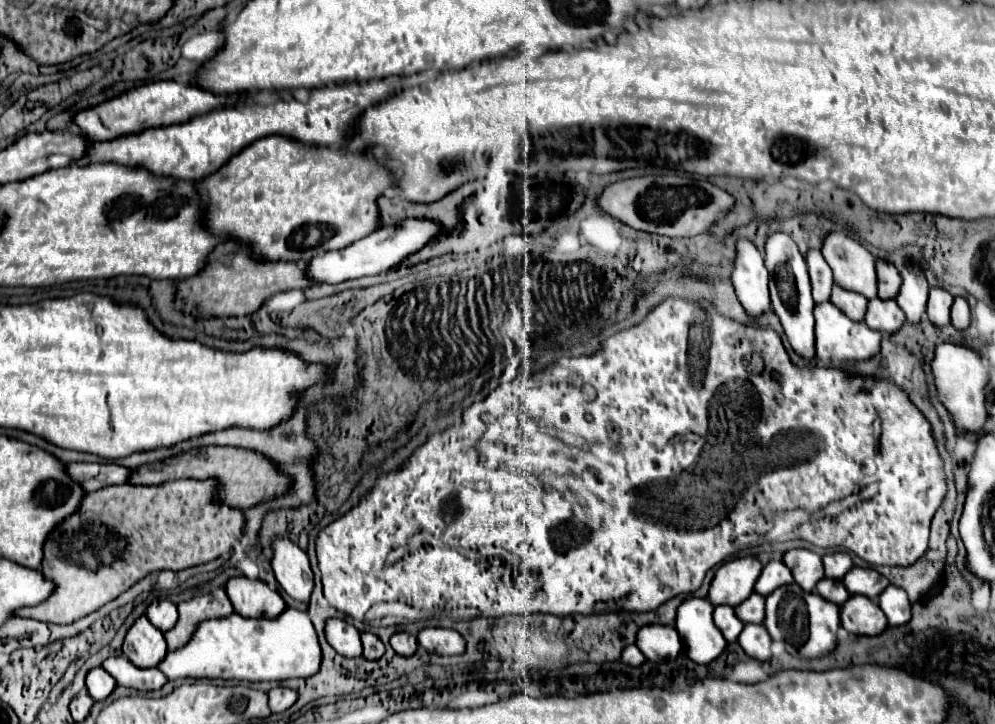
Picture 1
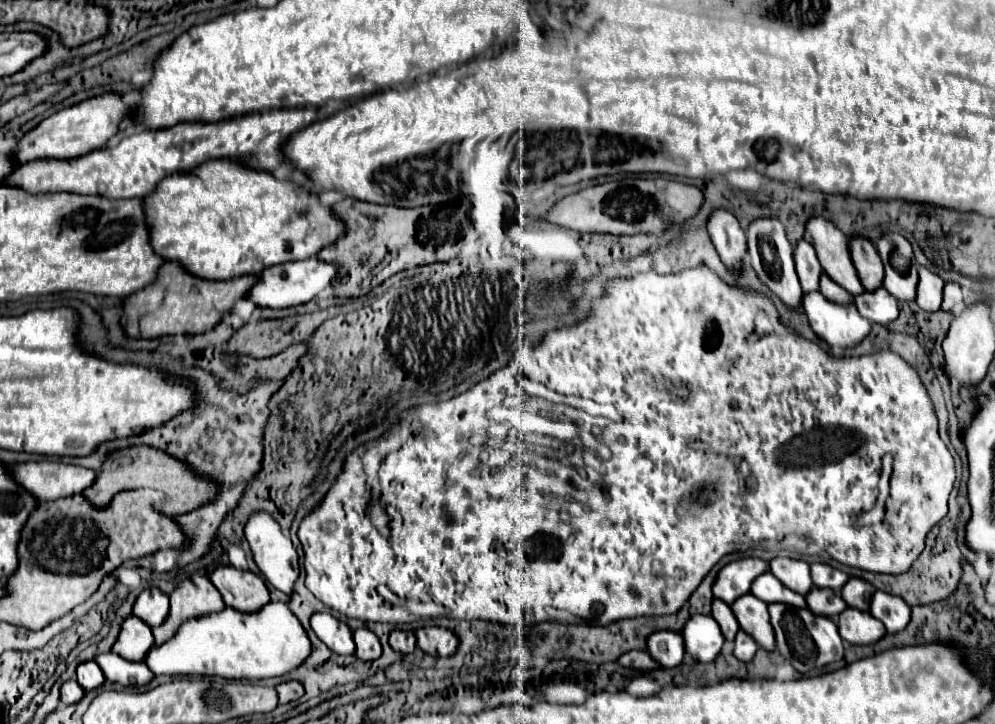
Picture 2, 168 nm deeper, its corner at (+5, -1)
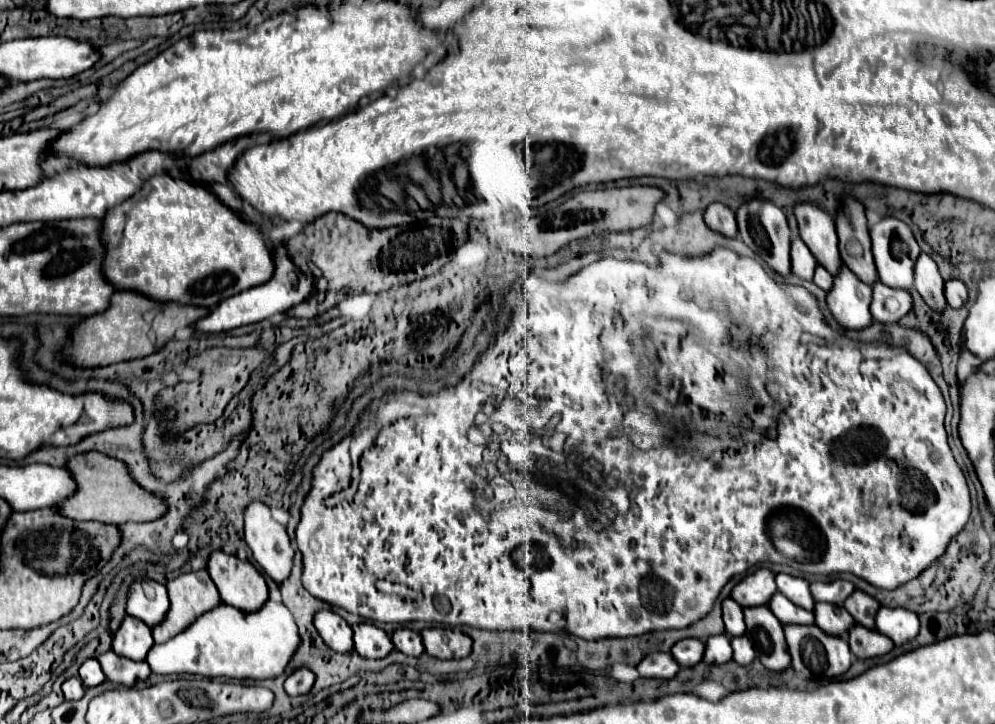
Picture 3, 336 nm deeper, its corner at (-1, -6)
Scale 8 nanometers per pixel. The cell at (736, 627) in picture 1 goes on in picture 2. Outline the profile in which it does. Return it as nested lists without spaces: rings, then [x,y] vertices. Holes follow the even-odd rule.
[[[715,599],[715,601],[713,601],[713,613],[711,613],[711,615],[713,615],[713,619],[719,623],[719,627],[721,627],[721,631],[723,631],[723,637],[725,637],[727,641],[733,641],[733,639],[735,639],[735,633],[739,631],[739,623],[737,623],[737,619],[735,619],[731,607],[729,607],[725,601]]]

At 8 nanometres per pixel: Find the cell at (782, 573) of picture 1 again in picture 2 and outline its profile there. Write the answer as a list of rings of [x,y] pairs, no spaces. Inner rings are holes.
[[[763,573],[763,577],[759,577],[751,589],[751,593],[755,597],[759,597],[761,601],[769,603],[785,603],[791,607],[807,607],[805,597],[799,597],[797,593],[791,593],[791,589],[783,589],[783,585],[779,585],[779,581],[775,581],[775,577],[771,573]]]

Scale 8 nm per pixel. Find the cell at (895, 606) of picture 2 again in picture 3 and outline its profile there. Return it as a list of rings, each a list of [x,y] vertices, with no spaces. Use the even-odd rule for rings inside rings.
[[[881,606],[875,620],[877,620],[877,630],[889,636],[895,642],[895,646],[913,640],[919,632],[919,618],[907,608]]]

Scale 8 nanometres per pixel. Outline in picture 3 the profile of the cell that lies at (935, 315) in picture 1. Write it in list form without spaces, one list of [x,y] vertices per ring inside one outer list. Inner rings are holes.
[[[921,254],[915,262],[915,288],[925,300],[925,304],[937,312],[941,312],[947,306],[943,286],[945,280],[941,278],[937,264],[927,254]]]

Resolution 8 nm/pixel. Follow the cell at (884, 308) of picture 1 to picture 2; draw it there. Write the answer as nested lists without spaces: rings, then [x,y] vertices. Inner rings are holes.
[[[883,287],[875,291],[863,291],[861,295],[855,297],[855,305],[865,319],[879,325],[889,325],[899,315],[897,299]]]

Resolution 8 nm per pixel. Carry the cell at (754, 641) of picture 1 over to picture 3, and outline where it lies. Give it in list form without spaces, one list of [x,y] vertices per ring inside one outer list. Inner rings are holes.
[[[747,636],[731,638],[731,646],[733,646],[733,660],[741,666],[749,666],[757,656],[753,650],[753,642]]]

